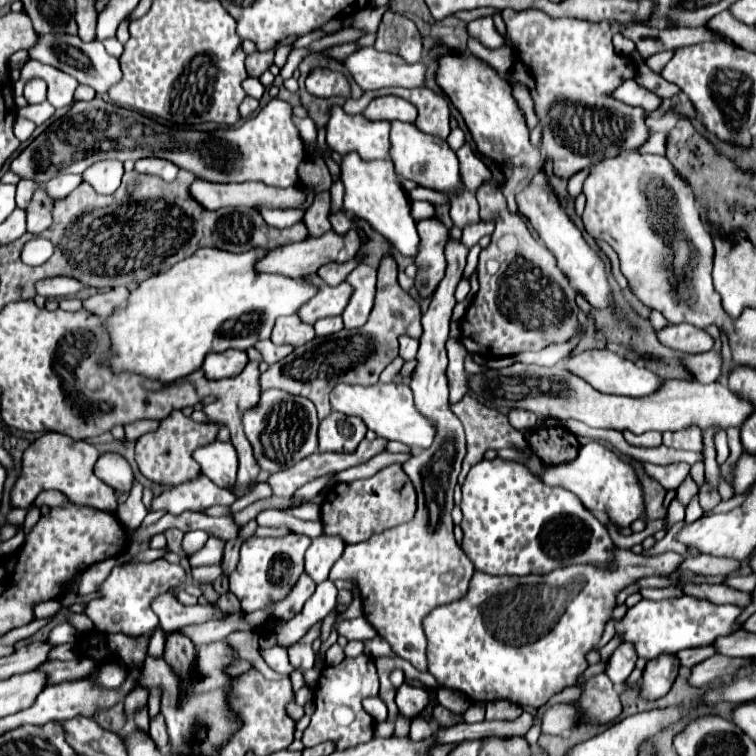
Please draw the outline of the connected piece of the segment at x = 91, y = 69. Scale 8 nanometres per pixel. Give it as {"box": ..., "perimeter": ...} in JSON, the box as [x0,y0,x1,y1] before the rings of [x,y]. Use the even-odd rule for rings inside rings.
{"box":[28,33,122,93],"perimeter":[[[42,33],[42,35],[36,35],[36,37],[38,37],[38,41],[28,51],[30,59],[36,59],[44,65],[52,65],[52,67],[72,75],[78,83],[90,85],[96,93],[106,93],[106,89],[110,85],[118,83],[118,79],[122,77],[118,59],[108,55],[100,41],[84,43],[76,35],[68,35],[68,33]]]}

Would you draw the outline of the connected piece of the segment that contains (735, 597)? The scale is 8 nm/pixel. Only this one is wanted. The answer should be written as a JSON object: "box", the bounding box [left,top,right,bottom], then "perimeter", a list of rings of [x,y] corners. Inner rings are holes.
{"box":[682,585,750,607],"perimeter":[[[684,585],[682,591],[698,599],[708,599],[712,603],[734,603],[740,607],[746,607],[750,603],[750,593],[742,593],[726,585]]]}

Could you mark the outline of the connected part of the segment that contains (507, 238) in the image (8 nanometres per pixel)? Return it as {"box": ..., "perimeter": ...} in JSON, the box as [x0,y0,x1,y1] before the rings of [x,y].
{"box":[460,181,580,357],"perimeter":[[[488,181],[486,185],[482,185],[476,191],[476,197],[480,203],[480,217],[494,219],[496,229],[492,233],[490,245],[480,253],[480,291],[476,293],[472,305],[460,321],[460,343],[468,349],[468,353],[480,357],[508,357],[520,351],[540,351],[552,343],[566,343],[576,333],[580,307],[576,303],[576,291],[568,283],[566,275],[558,269],[554,255],[544,245],[538,245],[538,241],[524,225],[520,213],[508,213],[504,195],[500,193],[496,181]]]}

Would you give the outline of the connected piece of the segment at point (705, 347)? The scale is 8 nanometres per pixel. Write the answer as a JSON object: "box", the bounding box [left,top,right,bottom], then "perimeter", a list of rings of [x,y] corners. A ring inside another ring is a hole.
{"box":[656,323,714,353],"perimeter":[[[686,323],[666,325],[664,329],[656,331],[656,337],[662,345],[680,353],[706,353],[714,345],[714,339],[704,329]]]}

